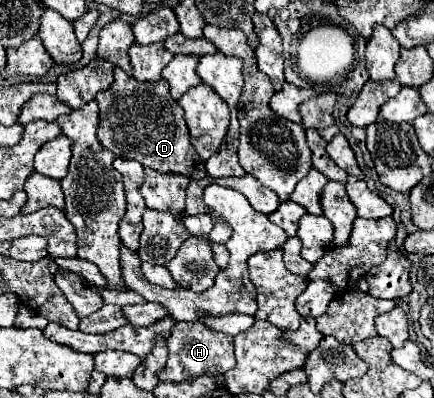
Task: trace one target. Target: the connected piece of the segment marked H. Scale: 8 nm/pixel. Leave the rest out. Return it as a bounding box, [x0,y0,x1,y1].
[158,323,236,381]

